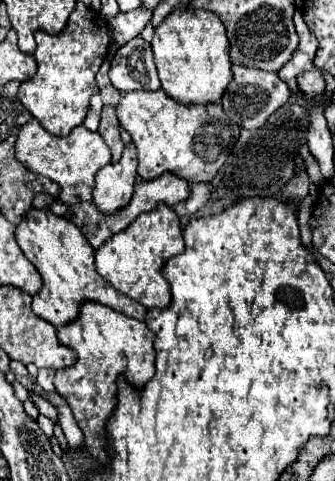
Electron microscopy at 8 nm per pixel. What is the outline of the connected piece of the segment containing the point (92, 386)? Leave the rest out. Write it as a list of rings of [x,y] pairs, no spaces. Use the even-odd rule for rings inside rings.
[[[87,301],[79,309],[79,317],[71,321],[71,325],[63,325],[57,329],[57,337],[63,345],[75,349],[77,361],[69,369],[61,369],[55,375],[55,391],[69,403],[77,425],[85,435],[85,445],[89,453],[105,463],[107,453],[103,445],[107,445],[105,423],[115,409],[115,379],[117,375],[125,375],[131,385],[143,385],[147,379],[155,375],[155,333],[147,329],[145,321],[131,319],[123,313],[107,309],[107,305],[99,305]]]

